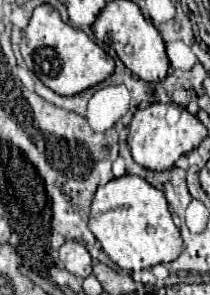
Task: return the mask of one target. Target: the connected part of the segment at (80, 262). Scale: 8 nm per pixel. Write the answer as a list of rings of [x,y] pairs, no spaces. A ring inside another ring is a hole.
[[[66,241],[58,249],[58,257],[64,267],[78,277],[88,277],[92,273],[92,257],[80,241]]]

